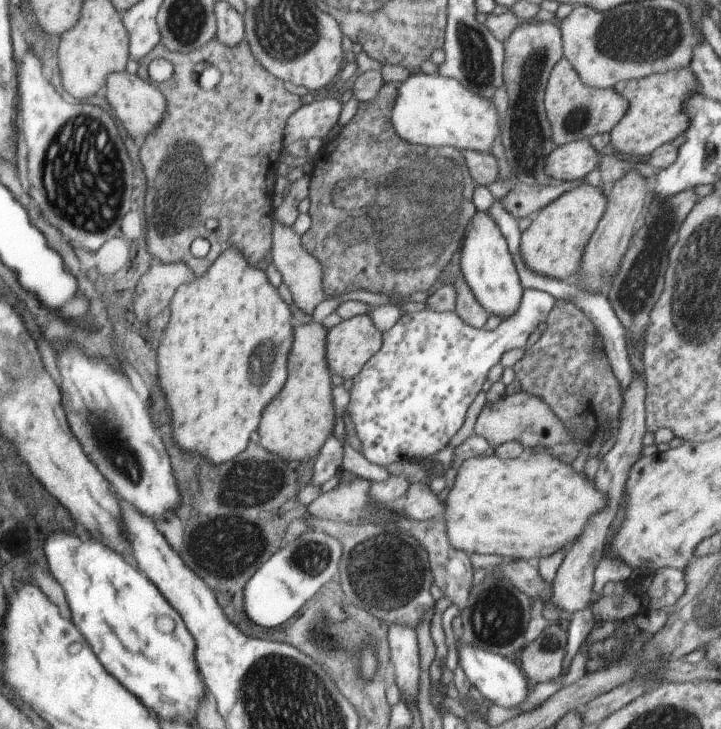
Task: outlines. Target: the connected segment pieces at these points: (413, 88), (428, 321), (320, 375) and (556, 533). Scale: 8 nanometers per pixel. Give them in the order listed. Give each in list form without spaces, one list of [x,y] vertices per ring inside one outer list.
[[[415,72],[410,78],[407,78],[404,82],[402,82],[401,85],[398,86],[398,96],[397,96],[397,104],[394,105],[393,108],[393,114],[392,114],[392,124],[397,132],[398,135],[401,136],[403,140],[405,140],[407,143],[409,142],[414,142],[414,145],[424,145],[427,147],[443,147],[443,146],[451,146],[460,150],[473,150],[474,152],[484,152],[484,154],[493,154],[493,148],[495,143],[497,142],[498,139],[496,137],[500,135],[500,116],[497,113],[496,107],[494,105],[494,102],[492,99],[485,98],[484,95],[482,94],[476,94],[473,91],[470,91],[468,87],[466,87],[463,83],[458,82],[458,79],[452,78],[452,77],[445,77],[442,75],[439,75],[438,73],[433,73],[433,74],[424,74],[421,72]]]
[[[527,288],[518,312],[504,319],[492,331],[470,326],[455,311],[450,310],[442,312],[425,308],[401,316],[390,330],[384,332],[385,345],[382,346],[382,354],[378,354],[378,358],[374,358],[374,362],[370,362],[366,370],[361,370],[361,373],[353,378],[354,386],[349,391],[347,410],[356,436],[359,436],[362,444],[361,454],[364,458],[372,464],[386,467],[406,458],[411,461],[424,460],[430,458],[434,452],[442,450],[464,424],[466,410],[476,398],[476,394],[482,390],[488,370],[496,362],[500,362],[504,352],[524,348],[538,324],[546,322],[554,304],[556,298],[552,294]]]
[[[313,320],[301,323],[294,334],[294,354],[290,354],[290,382],[286,382],[286,390],[282,398],[266,410],[266,418],[262,418],[262,430],[258,430],[258,441],[264,450],[290,462],[291,460],[308,461],[317,456],[320,448],[334,430],[334,403],[332,398],[332,380],[324,354],[326,328]]]
[[[548,452],[536,453],[536,454],[524,453],[522,456],[514,458],[514,459],[502,459],[495,454],[491,456],[486,456],[486,457],[476,456],[473,458],[469,458],[468,460],[464,461],[462,466],[460,466],[460,469],[458,470],[457,475],[455,476],[455,479],[454,479],[454,486],[452,486],[452,488],[450,489],[448,496],[444,497],[444,500],[446,502],[446,512],[444,512],[444,516],[442,519],[446,522],[446,530],[447,530],[449,542],[454,549],[464,550],[464,552],[468,553],[469,555],[486,554],[486,556],[488,556],[488,554],[490,554],[490,556],[494,556],[494,554],[496,554],[496,556],[503,556],[506,559],[527,559],[527,560],[530,560],[531,562],[536,561],[540,558],[548,557],[552,555],[553,553],[560,551],[560,549],[565,549],[567,546],[573,547],[574,545],[576,545],[577,542],[580,541],[583,535],[585,534],[585,530],[589,526],[589,522],[592,521],[594,517],[597,517],[598,514],[602,512],[602,510],[606,510],[609,508],[609,498],[607,497],[605,492],[602,491],[601,488],[597,486],[596,483],[589,481],[586,478],[586,474],[584,474],[583,472],[575,471],[574,468],[572,467],[572,463],[562,462],[560,458],[556,458],[554,454],[550,454]]]

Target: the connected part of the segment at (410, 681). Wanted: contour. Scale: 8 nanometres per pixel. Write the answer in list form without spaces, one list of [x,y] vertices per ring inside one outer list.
[[[388,624],[390,662],[394,666],[396,686],[402,692],[406,704],[418,704],[420,682],[420,648],[416,631],[404,624]]]

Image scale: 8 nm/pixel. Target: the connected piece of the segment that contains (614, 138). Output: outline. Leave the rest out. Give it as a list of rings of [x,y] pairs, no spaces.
[[[686,68],[651,74],[646,78],[620,82],[613,88],[629,100],[629,110],[624,120],[609,132],[609,144],[618,154],[648,156],[689,130],[691,119],[685,112],[685,104],[698,88],[693,70]]]

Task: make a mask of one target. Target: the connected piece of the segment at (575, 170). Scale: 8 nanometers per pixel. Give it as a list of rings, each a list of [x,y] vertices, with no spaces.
[[[584,139],[557,146],[550,153],[545,170],[550,178],[570,183],[582,180],[596,168],[598,162],[604,163],[598,156],[598,150],[589,139]]]

